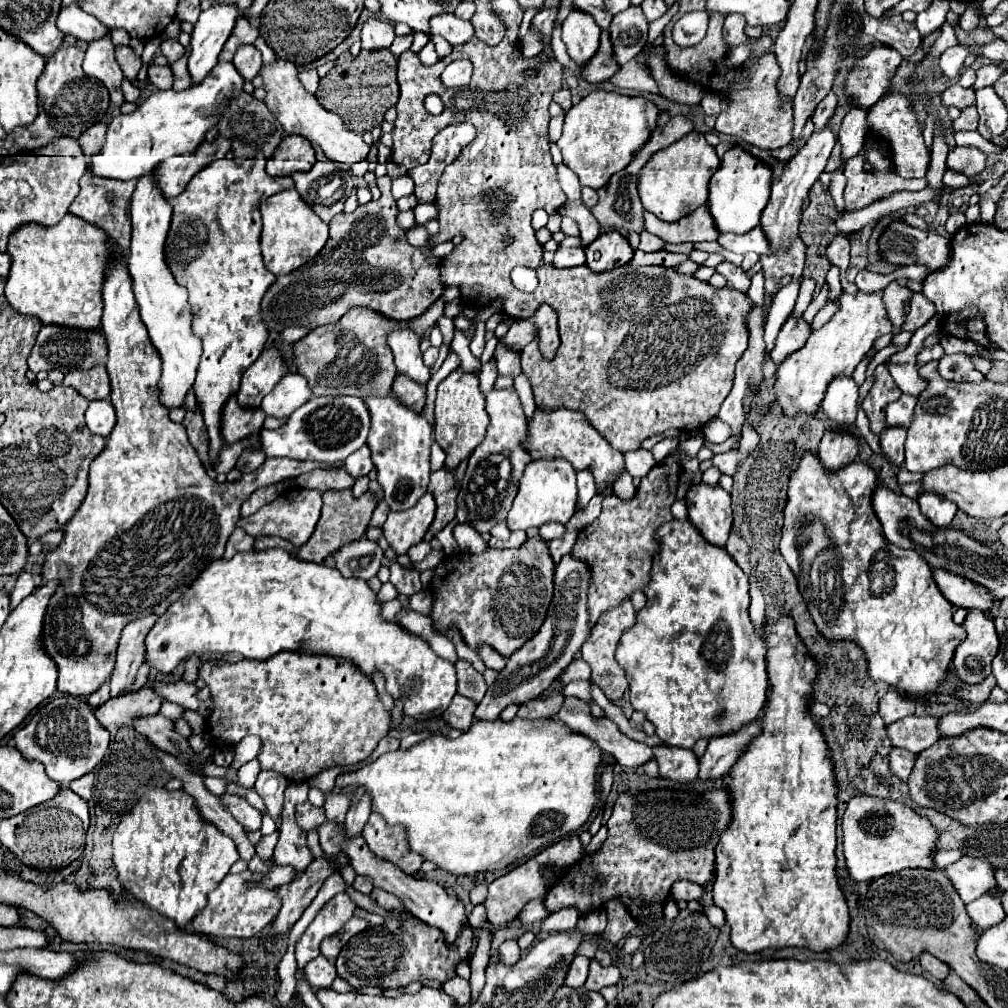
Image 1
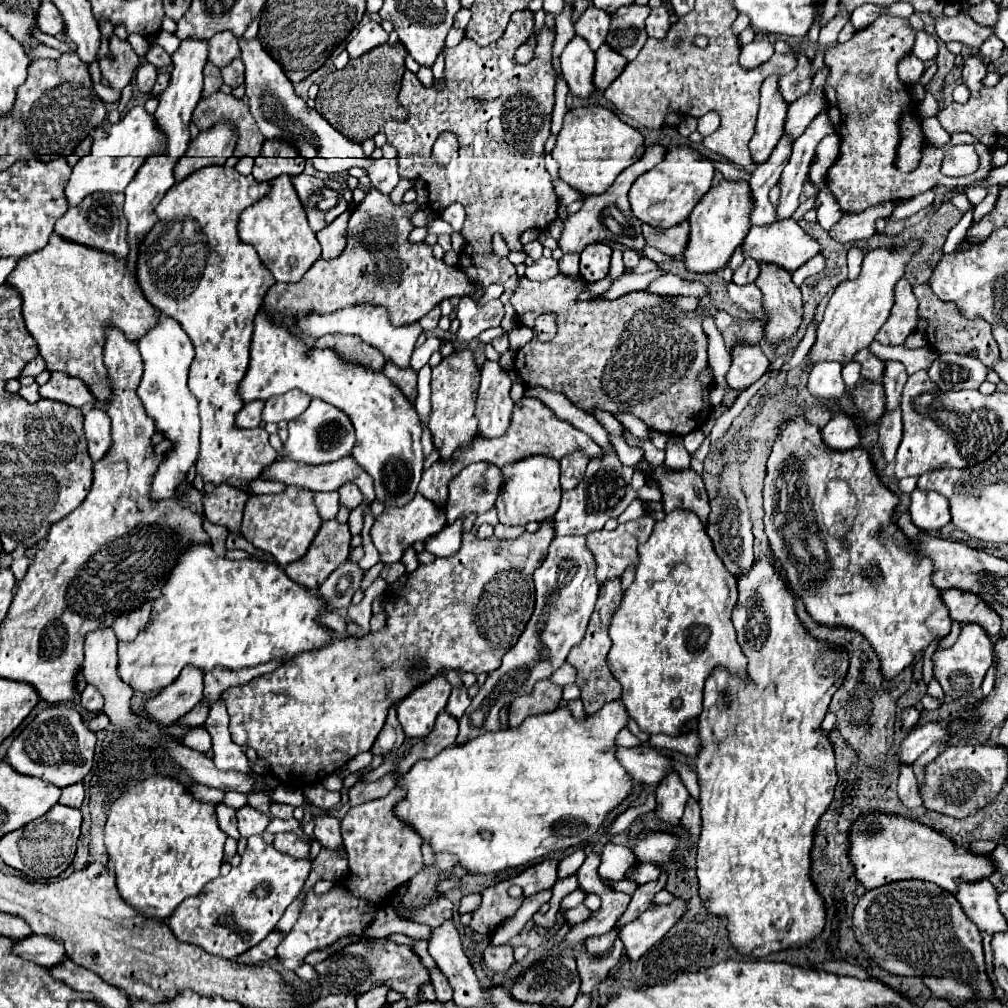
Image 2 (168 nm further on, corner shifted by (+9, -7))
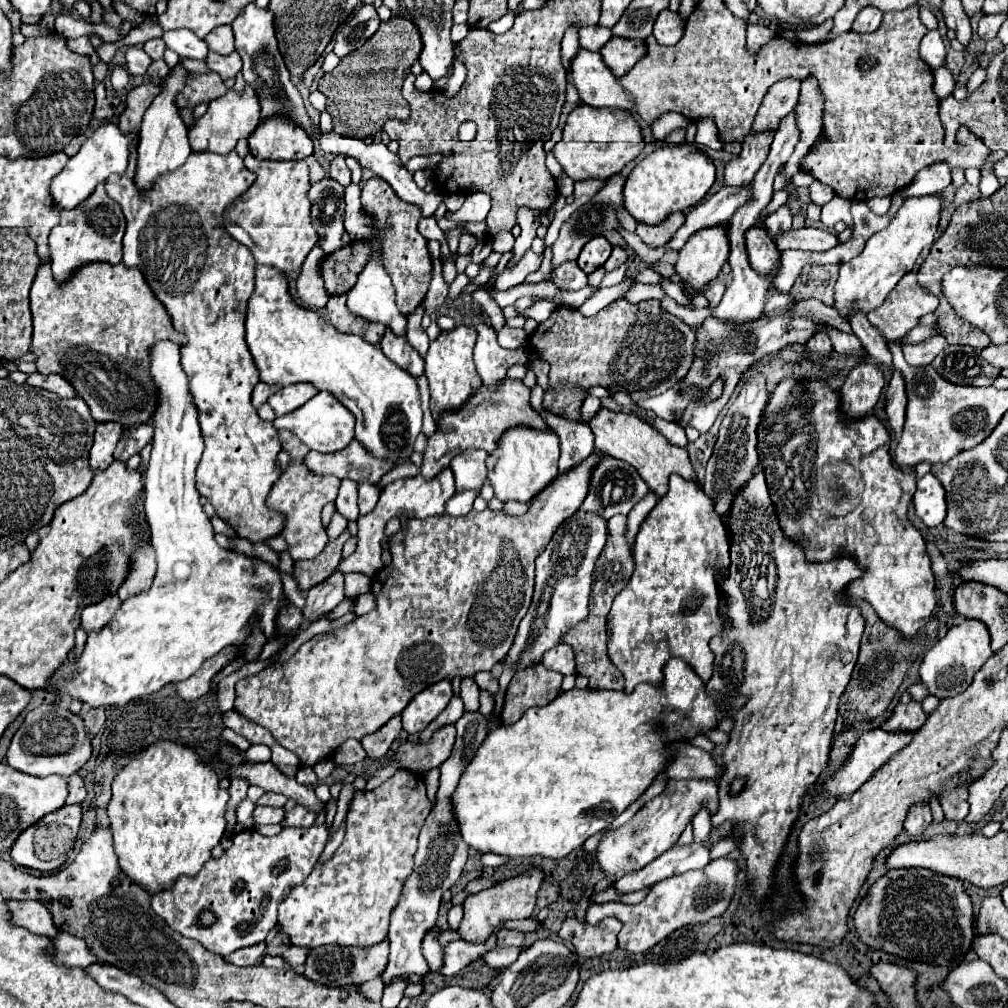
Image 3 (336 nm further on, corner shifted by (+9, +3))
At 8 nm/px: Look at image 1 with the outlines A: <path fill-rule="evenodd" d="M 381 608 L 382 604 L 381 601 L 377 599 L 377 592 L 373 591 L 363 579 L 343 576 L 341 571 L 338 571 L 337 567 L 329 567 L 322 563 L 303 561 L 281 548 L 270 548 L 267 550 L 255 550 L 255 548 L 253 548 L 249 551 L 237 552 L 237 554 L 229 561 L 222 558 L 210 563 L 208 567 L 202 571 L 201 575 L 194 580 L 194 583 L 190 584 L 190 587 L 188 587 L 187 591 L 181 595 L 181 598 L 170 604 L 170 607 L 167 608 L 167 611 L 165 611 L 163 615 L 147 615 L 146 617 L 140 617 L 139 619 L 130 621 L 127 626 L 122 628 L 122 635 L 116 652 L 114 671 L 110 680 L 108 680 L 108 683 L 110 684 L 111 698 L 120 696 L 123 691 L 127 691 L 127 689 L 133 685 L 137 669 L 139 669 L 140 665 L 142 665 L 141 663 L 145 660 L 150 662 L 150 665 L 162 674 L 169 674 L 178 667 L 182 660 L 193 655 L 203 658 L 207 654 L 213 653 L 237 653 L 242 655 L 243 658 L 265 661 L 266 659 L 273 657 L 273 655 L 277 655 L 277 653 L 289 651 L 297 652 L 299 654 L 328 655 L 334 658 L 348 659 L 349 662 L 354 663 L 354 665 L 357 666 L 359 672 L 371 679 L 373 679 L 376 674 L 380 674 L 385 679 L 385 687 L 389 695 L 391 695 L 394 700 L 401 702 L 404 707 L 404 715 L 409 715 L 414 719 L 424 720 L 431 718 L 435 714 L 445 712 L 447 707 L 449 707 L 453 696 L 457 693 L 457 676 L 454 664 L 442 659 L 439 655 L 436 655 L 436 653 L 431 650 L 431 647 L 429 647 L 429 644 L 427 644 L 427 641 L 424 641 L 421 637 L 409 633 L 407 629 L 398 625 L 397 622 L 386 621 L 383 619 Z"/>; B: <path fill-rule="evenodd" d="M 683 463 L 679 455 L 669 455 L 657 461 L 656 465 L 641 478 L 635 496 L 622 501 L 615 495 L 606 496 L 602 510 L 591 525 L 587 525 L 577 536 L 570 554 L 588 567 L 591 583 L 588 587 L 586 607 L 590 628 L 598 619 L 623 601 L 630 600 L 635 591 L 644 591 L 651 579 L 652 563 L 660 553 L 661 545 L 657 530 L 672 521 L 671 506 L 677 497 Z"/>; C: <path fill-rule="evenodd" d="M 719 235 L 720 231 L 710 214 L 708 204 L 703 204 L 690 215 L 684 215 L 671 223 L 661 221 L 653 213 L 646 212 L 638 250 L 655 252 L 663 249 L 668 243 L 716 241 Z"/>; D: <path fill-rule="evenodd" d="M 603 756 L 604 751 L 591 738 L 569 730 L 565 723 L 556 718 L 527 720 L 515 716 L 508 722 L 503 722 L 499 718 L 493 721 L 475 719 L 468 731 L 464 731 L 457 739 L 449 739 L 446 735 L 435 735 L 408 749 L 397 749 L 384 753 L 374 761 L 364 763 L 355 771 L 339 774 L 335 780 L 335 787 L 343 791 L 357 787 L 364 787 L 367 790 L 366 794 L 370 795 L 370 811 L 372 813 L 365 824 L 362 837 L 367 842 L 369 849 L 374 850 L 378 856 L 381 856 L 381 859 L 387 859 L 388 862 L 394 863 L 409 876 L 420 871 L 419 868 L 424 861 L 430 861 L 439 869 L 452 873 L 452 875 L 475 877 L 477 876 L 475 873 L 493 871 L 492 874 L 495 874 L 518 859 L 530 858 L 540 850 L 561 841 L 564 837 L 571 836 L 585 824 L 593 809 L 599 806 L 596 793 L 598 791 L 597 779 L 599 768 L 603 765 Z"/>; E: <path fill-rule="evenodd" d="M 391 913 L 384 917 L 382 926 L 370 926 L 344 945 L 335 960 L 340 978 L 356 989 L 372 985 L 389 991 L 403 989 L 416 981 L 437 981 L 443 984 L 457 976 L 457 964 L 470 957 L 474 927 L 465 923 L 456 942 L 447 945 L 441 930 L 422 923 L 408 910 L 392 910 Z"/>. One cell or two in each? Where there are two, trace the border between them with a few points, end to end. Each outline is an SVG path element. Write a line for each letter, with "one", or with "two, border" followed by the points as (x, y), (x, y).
A: two, border (158, 616), (144, 639), (145, 659)
B: one
C: two, border (644, 230), (646, 229), (657, 234), (667, 243)
D: two, border (372, 812), (378, 814), (391, 825), (401, 825), (408, 846), (424, 860)
E: one

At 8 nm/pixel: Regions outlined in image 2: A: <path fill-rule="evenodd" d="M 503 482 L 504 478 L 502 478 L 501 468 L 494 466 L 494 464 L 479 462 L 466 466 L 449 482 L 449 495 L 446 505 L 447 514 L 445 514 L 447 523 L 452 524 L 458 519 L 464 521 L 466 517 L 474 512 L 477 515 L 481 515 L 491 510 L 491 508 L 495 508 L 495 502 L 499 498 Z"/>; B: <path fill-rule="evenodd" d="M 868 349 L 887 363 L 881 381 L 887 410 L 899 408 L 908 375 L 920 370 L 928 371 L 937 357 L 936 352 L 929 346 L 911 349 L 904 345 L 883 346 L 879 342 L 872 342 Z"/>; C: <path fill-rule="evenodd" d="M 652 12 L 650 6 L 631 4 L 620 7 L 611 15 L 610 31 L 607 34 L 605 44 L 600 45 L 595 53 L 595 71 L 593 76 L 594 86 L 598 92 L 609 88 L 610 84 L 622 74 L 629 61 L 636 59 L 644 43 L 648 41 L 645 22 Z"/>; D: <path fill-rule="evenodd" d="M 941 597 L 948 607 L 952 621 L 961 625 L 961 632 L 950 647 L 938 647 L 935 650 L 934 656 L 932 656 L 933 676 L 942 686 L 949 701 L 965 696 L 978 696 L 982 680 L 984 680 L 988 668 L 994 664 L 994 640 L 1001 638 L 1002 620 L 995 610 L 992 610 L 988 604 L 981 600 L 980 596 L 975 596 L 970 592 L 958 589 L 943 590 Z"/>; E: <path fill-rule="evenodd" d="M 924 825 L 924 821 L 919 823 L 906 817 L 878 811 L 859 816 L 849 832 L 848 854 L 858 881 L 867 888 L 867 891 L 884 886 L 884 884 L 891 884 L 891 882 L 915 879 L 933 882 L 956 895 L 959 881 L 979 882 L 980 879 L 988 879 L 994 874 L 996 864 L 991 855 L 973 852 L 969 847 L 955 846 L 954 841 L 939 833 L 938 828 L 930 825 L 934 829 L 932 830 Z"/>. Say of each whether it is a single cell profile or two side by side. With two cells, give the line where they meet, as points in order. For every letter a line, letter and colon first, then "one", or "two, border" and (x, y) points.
A: one
B: two, border (886, 362), (888, 360), (898, 360), (908, 374)
C: two, border (605, 44), (607, 43), (629, 60)
D: two, border (961, 625), (969, 622), (977, 623), (993, 640)
E: one

